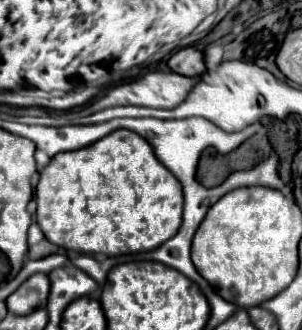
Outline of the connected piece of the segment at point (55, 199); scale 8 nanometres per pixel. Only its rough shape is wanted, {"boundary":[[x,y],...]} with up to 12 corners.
{"boundary":[[116,130],[54,156],[36,220],[80,254],[150,252],[182,224],[178,178]]}

